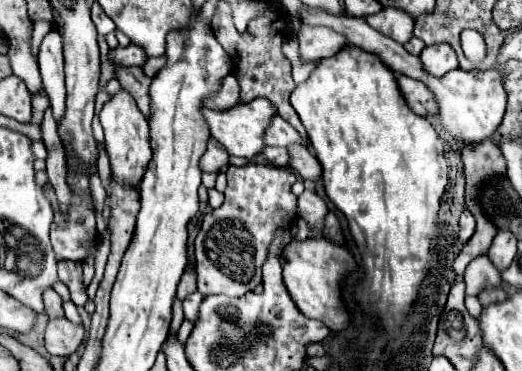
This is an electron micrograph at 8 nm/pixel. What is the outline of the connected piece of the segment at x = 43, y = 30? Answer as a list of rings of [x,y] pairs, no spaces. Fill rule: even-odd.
[[[37,21],[33,25],[33,38],[31,44],[31,53],[37,57],[39,46],[47,32],[51,30],[51,24],[46,21]]]

